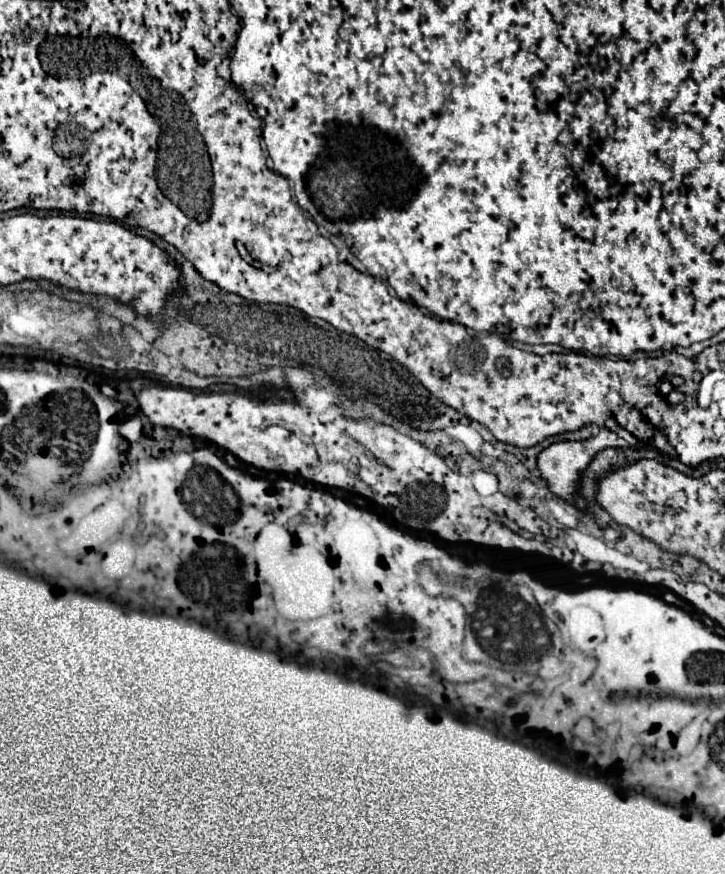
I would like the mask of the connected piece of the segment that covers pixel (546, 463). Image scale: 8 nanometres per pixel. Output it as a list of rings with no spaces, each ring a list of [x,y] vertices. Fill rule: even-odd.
[[[605,426],[601,428],[599,436],[593,436],[589,440],[583,440],[583,442],[557,442],[547,446],[541,454],[539,454],[539,460],[537,460],[537,468],[541,472],[541,478],[547,482],[549,480],[549,490],[563,498],[563,500],[569,500],[569,502],[575,502],[579,508],[585,508],[585,502],[575,494],[577,492],[577,482],[579,482],[579,476],[583,472],[583,468],[593,460],[593,456],[603,450],[603,448],[622,448],[626,449],[629,444],[617,434],[607,429]]]

